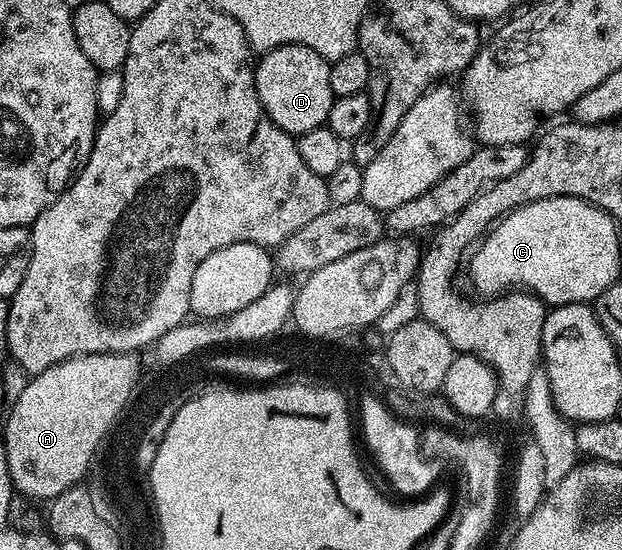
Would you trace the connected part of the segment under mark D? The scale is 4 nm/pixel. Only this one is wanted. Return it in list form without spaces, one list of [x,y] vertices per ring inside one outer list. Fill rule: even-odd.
[[[280,45],[256,58],[253,78],[263,111],[279,128],[294,135],[322,128],[333,106],[330,62],[323,60],[311,47]]]

